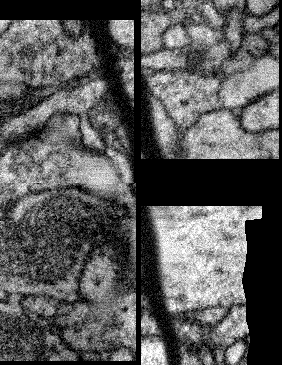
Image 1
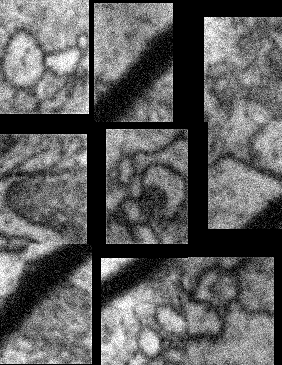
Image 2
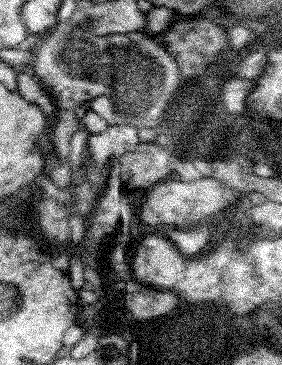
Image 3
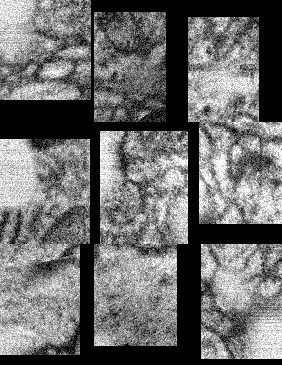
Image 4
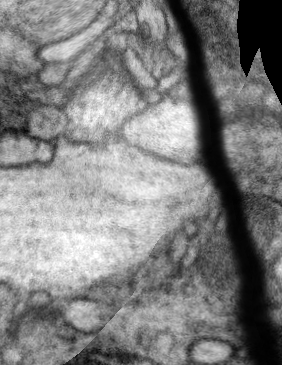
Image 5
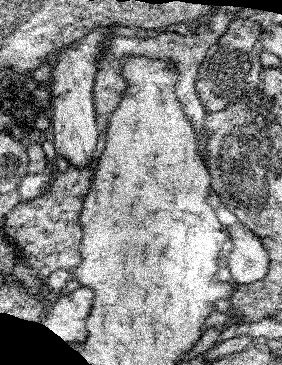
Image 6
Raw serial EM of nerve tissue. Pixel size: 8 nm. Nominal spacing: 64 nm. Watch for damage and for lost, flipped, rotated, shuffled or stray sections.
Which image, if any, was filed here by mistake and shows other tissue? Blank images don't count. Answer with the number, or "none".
3

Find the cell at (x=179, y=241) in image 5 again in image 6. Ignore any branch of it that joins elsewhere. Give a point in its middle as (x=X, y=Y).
(x=249, y=262)

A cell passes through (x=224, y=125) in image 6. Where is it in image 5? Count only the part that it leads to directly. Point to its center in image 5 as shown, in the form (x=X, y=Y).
(x=154, y=327)

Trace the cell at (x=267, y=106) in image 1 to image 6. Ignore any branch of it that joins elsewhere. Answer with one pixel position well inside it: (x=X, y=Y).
(x=67, y=315)

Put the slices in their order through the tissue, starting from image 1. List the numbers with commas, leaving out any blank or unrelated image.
1, 4, 5, 2, 6

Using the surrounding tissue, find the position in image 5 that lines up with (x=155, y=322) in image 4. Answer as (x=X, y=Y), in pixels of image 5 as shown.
(x=64, y=232)

